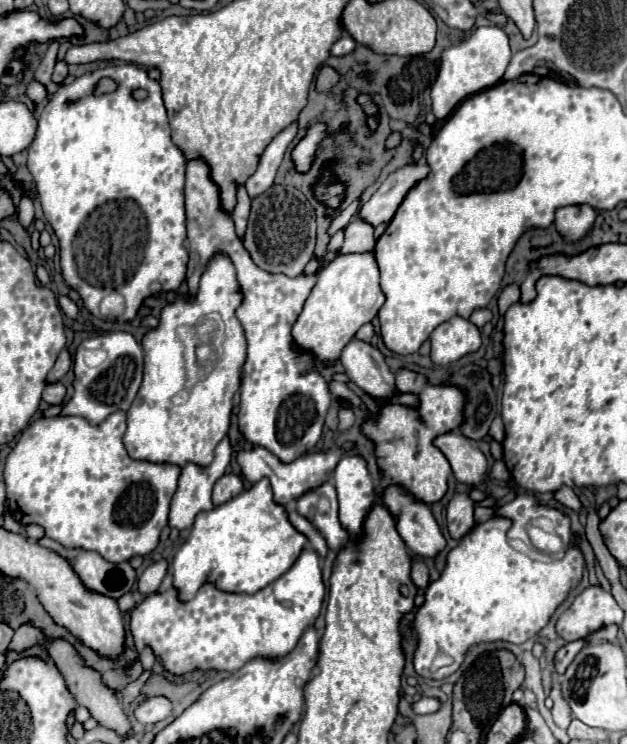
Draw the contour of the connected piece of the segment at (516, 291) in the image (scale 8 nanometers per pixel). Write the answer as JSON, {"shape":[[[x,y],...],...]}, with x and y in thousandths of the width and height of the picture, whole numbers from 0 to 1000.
{"shape":[[[813,382],[804,387],[804,392],[794,401],[794,417],[797,417],[797,433],[794,433],[794,444],[801,444],[801,422],[829,403],[829,384],[826,382]]]}

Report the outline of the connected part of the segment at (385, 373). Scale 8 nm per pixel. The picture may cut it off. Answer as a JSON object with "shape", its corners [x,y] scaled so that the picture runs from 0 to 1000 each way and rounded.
{"shape":[[[561,454],[542,476],[542,489],[549,492],[549,503],[568,513],[587,532],[600,535],[600,540],[638,540],[648,546],[663,546],[667,535],[660,530],[632,530],[628,503],[612,487],[612,478],[603,468],[587,460]]]}

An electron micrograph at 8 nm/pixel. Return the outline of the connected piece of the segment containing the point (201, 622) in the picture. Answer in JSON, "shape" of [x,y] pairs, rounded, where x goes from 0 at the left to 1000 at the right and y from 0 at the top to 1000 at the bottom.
{"shape":[[[485,737],[459,769],[408,798],[364,798],[338,785],[325,785],[303,809],[287,809],[278,790],[262,798],[239,798],[239,804],[211,820],[217,874],[226,876],[236,866],[262,890],[265,901],[278,906],[313,898],[373,903],[408,882],[447,884],[501,839],[514,817],[517,796],[510,747],[498,737]]]}

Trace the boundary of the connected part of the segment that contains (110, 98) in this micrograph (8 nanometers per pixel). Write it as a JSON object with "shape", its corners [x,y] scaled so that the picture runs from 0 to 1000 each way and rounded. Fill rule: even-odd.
{"shape":[[[195,86],[195,89],[169,89],[169,91],[156,91],[150,97],[137,97],[128,105],[121,105],[115,113],[99,113],[93,118],[93,124],[77,134],[77,140],[70,142],[64,161],[61,161],[61,177],[57,177],[57,188],[51,191],[51,196],[45,199],[45,218],[41,218],[45,231],[54,239],[54,247],[61,253],[61,263],[64,263],[64,274],[70,282],[73,296],[80,298],[86,315],[96,323],[96,360],[99,360],[99,374],[102,379],[118,387],[128,401],[134,403],[134,411],[153,425],[159,403],[166,398],[172,398],[175,392],[188,392],[198,398],[201,403],[201,414],[195,419],[195,430],[211,430],[226,409],[226,403],[233,398],[252,395],[252,392],[274,392],[284,390],[287,382],[297,374],[297,355],[300,355],[300,336],[297,336],[297,288],[293,288],[293,231],[297,231],[297,210],[290,207],[290,202],[274,191],[271,185],[271,169],[268,169],[268,156],[265,156],[265,145],[258,137],[258,121],[255,113],[249,108],[239,108],[233,94],[214,89],[214,86]],[[159,102],[175,102],[188,118],[179,126],[163,126],[163,129],[150,129],[147,118],[153,116],[153,110],[159,108]],[[230,118],[236,121],[236,132],[233,134],[214,134],[211,124]],[[112,129],[124,129],[118,140],[108,142],[108,132]]]}

